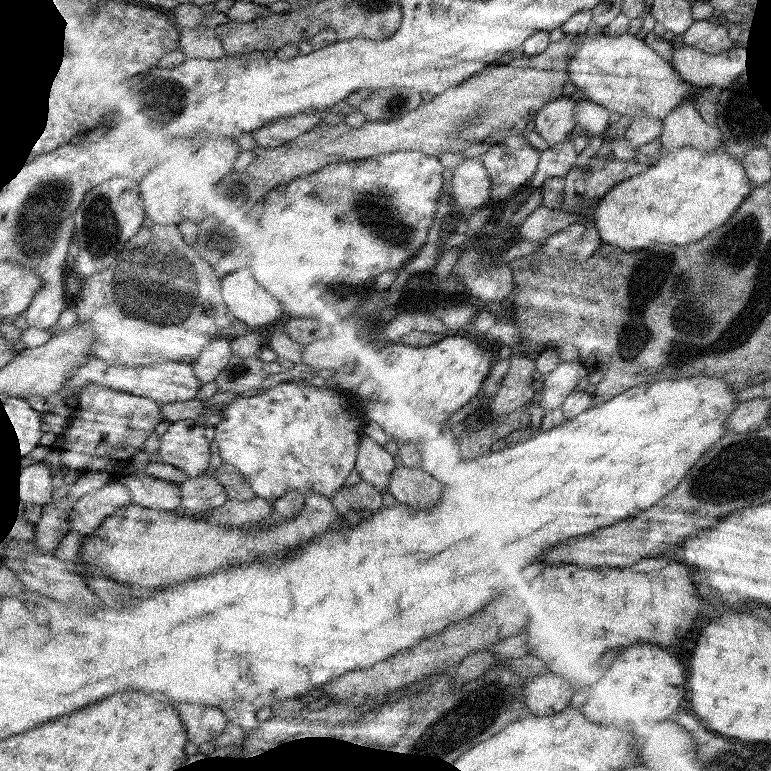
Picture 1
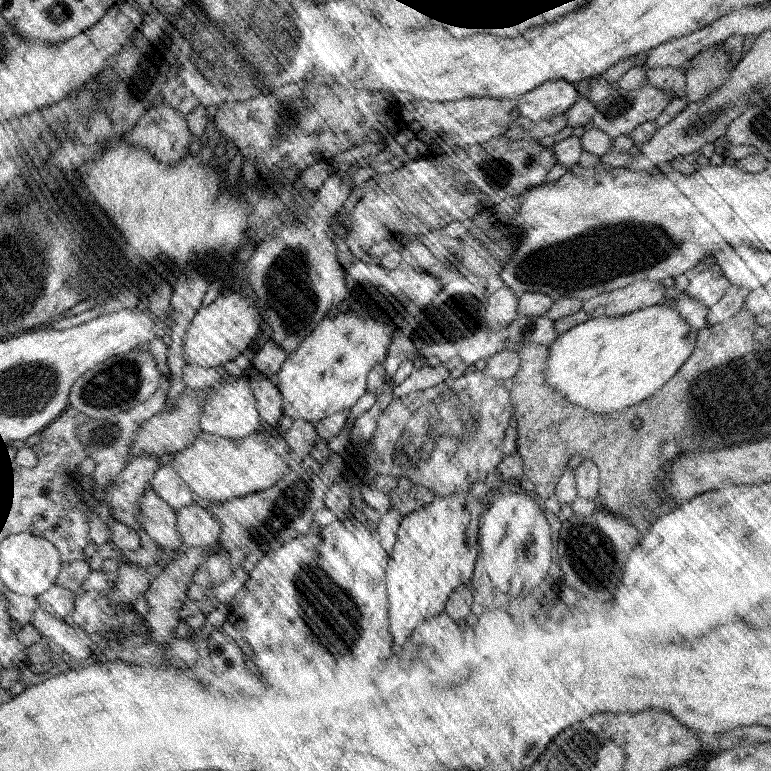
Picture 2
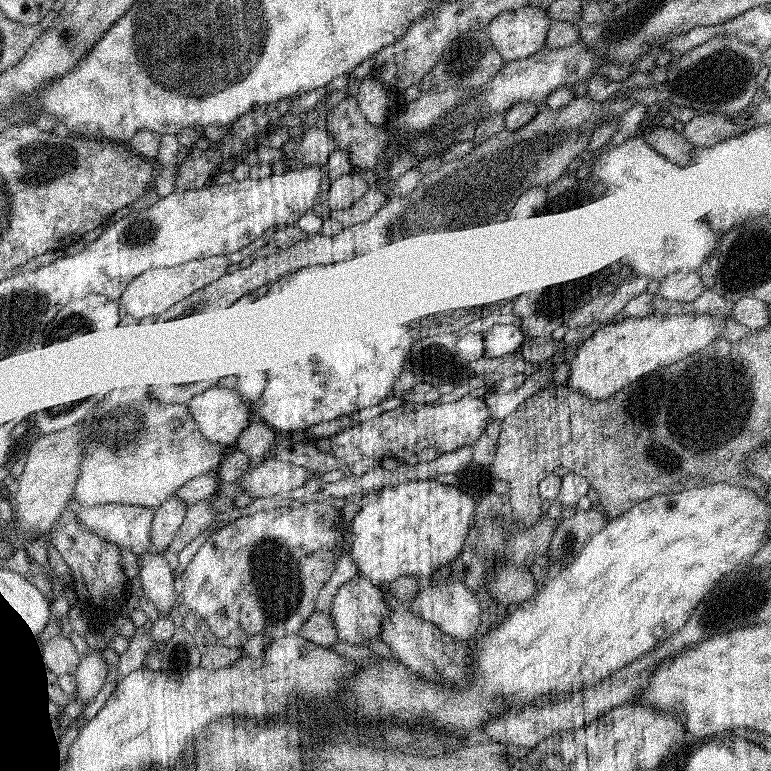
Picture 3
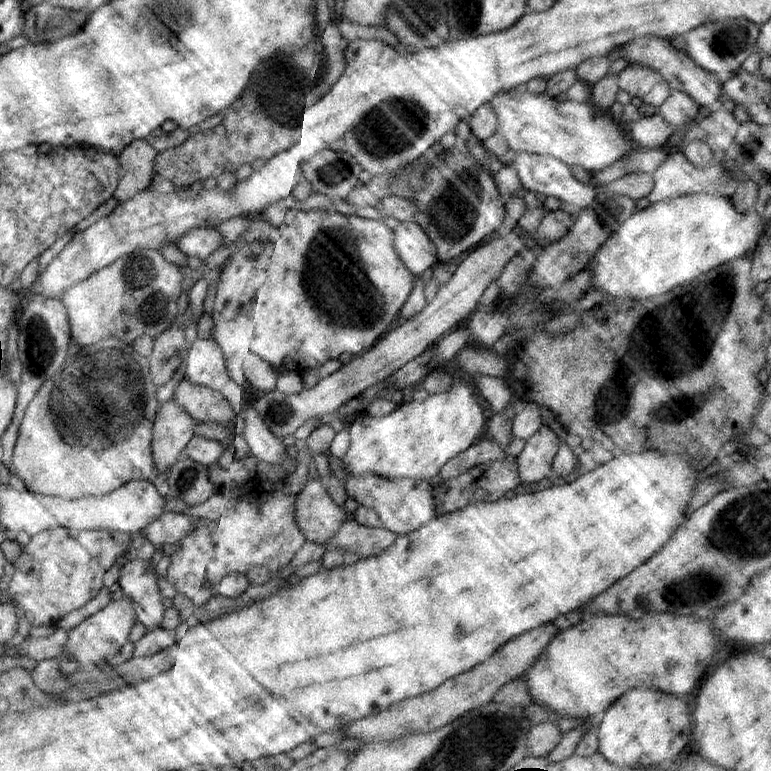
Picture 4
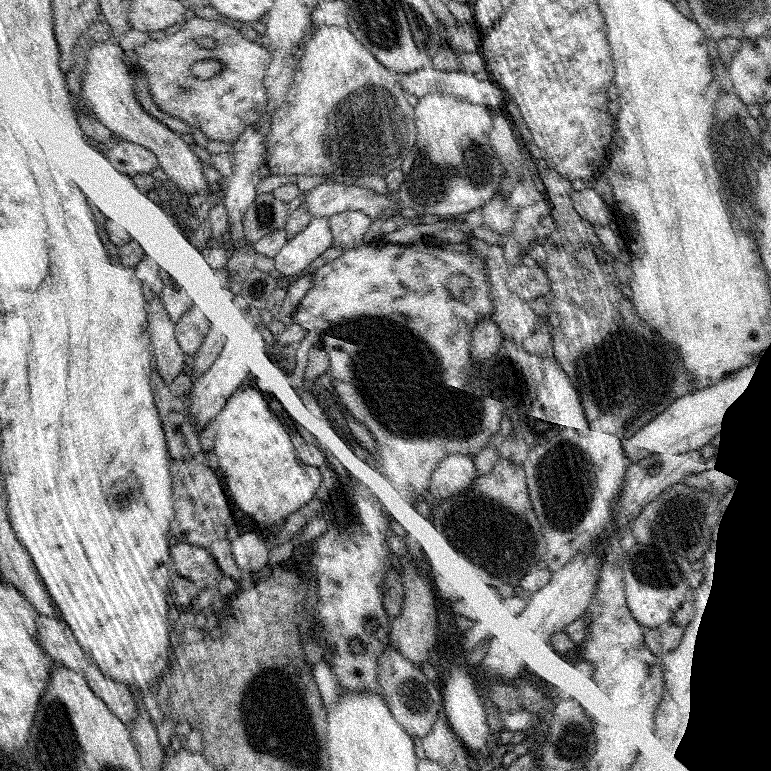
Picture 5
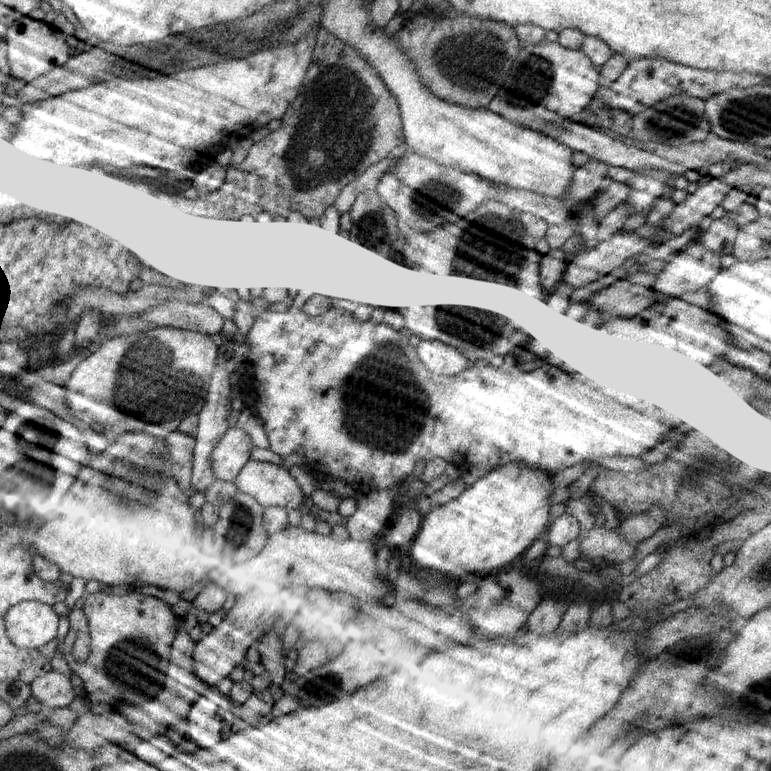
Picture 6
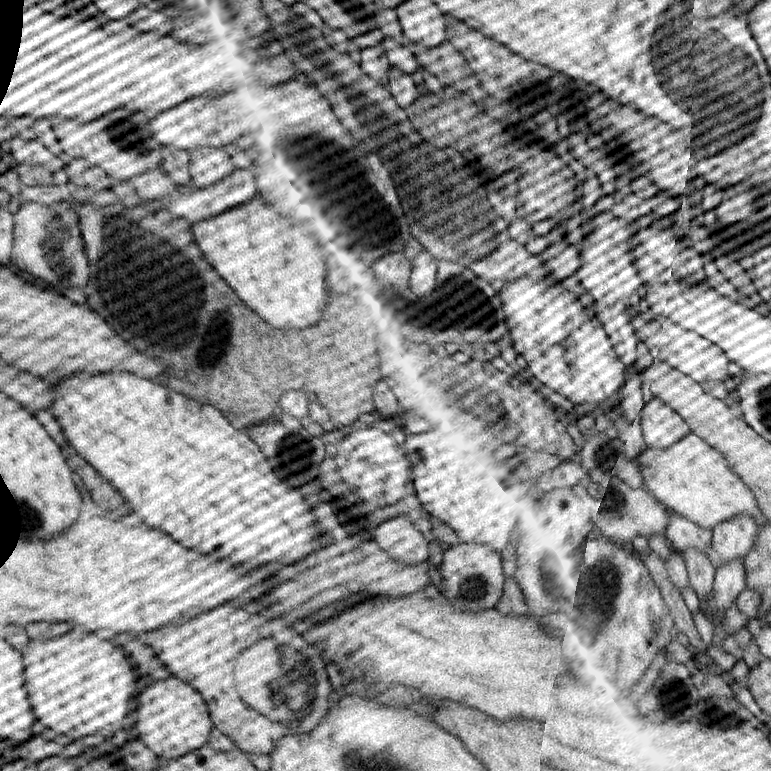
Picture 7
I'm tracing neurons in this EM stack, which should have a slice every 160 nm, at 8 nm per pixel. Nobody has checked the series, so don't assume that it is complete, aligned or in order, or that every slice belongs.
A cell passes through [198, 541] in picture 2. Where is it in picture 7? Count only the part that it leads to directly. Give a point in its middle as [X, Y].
[682, 535]

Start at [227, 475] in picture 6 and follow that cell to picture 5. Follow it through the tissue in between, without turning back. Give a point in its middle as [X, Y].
[350, 228]

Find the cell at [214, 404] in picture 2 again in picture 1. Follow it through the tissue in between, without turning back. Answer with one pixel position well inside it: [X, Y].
[247, 301]

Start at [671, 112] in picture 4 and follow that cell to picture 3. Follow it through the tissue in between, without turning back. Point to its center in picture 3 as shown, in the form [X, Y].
[705, 130]

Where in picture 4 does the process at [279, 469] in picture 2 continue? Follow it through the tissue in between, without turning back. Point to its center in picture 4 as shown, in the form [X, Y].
[87, 431]

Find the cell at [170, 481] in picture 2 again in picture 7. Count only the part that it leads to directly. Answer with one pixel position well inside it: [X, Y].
[733, 540]

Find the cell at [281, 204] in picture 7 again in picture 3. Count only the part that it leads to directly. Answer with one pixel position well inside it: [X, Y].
[602, 308]

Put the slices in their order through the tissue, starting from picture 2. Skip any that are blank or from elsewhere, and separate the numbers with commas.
2, 7, 3, 1, 4, 5, 6

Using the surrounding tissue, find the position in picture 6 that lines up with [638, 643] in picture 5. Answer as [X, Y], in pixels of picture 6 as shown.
[610, 86]

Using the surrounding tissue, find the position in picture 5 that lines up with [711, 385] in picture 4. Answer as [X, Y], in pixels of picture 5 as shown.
[235, 748]

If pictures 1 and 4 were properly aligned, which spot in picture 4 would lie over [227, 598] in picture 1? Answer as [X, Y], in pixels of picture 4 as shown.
[193, 669]

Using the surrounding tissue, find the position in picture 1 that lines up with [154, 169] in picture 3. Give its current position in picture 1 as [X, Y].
[182, 35]

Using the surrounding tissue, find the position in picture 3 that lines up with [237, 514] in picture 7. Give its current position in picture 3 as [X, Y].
[615, 615]

